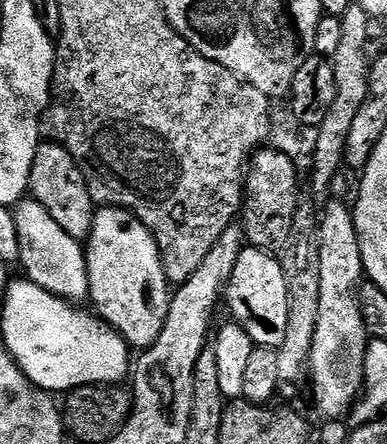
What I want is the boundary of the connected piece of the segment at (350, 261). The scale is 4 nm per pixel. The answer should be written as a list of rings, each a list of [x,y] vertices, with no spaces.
[[[329,200],[322,208],[318,225],[322,289],[318,303],[318,328],[314,328],[314,344],[308,365],[310,378],[312,374],[312,398],[316,401],[320,418],[340,420],[351,411],[364,389],[364,361],[370,339],[360,311],[360,284],[366,275],[356,220],[349,203]]]

